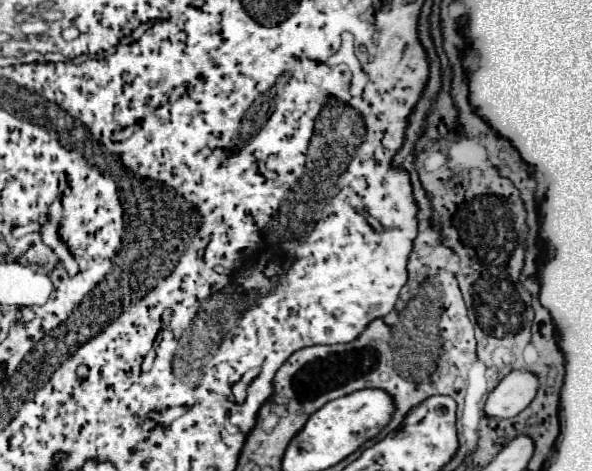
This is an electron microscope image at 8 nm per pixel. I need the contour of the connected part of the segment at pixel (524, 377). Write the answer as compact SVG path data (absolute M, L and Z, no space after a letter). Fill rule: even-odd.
M511 371L489 395L485 415L495 419L511 419L519 415L537 393L537 377L529 371Z

